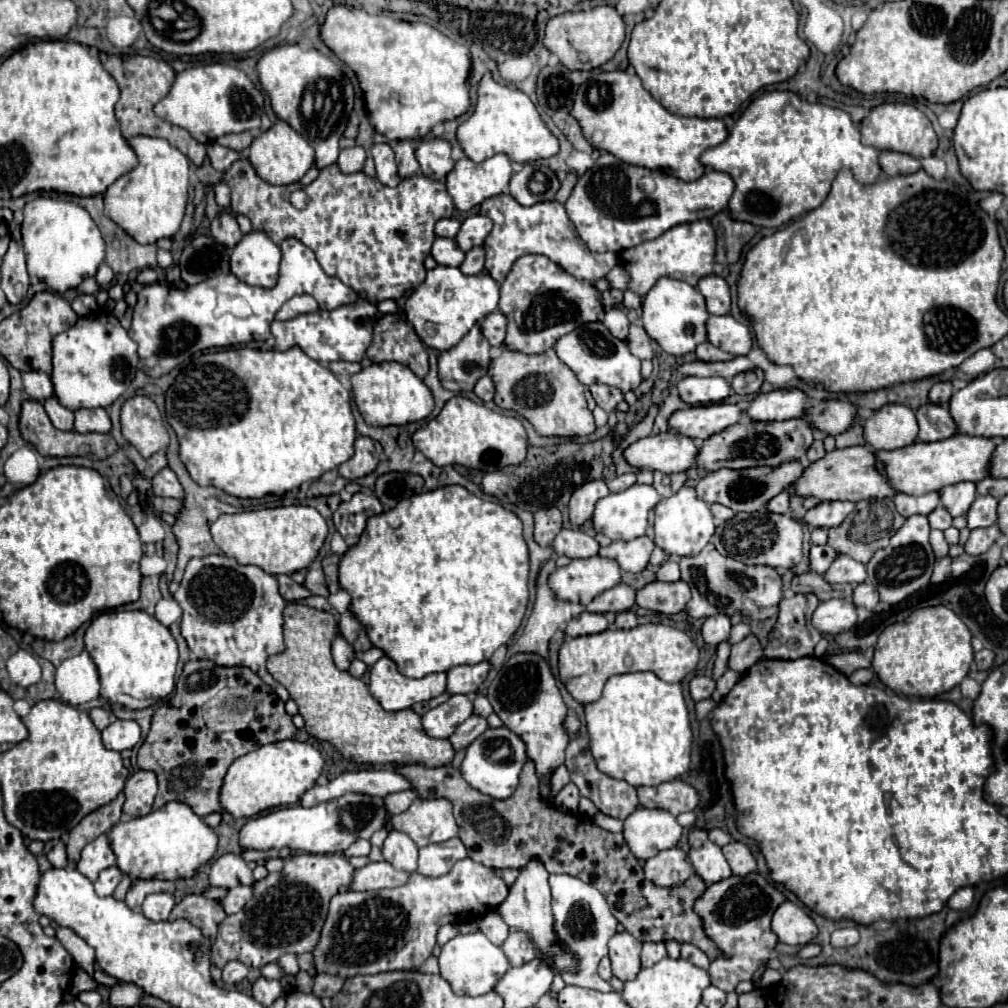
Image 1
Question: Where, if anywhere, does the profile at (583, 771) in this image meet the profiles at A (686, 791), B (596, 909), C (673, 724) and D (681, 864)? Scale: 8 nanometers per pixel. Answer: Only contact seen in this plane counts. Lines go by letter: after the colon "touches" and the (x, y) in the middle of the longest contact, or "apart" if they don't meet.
A: touches (637, 796)
B: apart
C: touches (603, 771)
D: apart

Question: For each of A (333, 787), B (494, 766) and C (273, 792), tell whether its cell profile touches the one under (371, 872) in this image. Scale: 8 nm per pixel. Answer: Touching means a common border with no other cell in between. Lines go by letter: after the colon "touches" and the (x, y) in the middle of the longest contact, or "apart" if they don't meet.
A: apart
B: apart
C: apart

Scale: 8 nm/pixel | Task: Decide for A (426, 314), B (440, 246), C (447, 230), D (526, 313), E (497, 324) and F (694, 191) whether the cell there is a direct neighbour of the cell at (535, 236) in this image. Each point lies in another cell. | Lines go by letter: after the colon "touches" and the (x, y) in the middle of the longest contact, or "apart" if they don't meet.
A: touches (494, 279)
B: apart
C: apart
D: touches (552, 261)
E: apart
F: touches (581, 239)

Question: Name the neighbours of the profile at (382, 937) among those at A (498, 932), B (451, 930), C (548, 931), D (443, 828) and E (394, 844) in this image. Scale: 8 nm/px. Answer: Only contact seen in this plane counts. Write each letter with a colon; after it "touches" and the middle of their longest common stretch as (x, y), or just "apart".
A: touches (486, 913)
B: touches (440, 927)
C: touches (505, 899)
D: touches (438, 843)
E: touches (417, 862)

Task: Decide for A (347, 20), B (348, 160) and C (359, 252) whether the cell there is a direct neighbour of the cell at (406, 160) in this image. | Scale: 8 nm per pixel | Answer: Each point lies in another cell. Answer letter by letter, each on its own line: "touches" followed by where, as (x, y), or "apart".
A: touches (401, 139)
B: apart
C: touches (410, 175)

